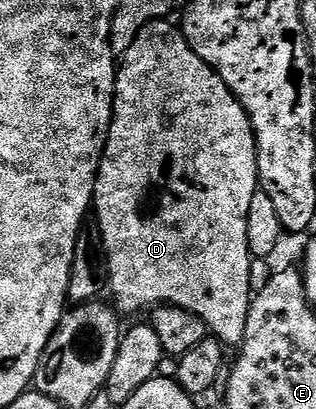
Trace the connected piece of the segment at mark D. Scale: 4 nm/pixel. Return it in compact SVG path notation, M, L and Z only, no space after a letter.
M169 20L149 21L132 39L128 51L121 54L120 64L114 78L114 118L110 121L110 130L106 133L106 146L102 152L102 162L98 168L98 178L94 184L93 216L98 216L96 228L102 237L104 254L104 273L108 278L108 289L114 292L118 300L117 308L126 313L134 313L138 305L149 306L151 303L179 305L189 313L196 314L206 325L207 330L222 343L223 346L241 346L244 331L248 323L248 311L252 300L249 287L249 265L251 261L248 247L248 207L252 207L252 195L260 192L258 183L258 152L254 128L244 111L242 104L232 95L230 88L220 79L220 75L182 36L177 24L169 25Z

